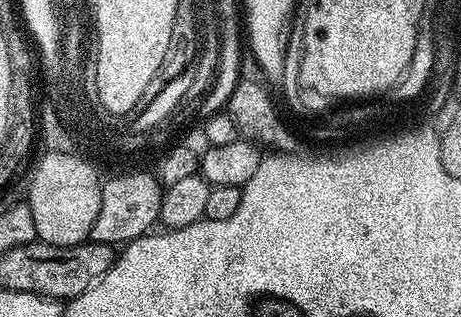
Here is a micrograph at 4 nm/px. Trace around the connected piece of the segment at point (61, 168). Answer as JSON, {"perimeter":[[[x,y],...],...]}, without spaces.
{"perimeter":[[[50,156],[49,159],[43,161],[42,168],[38,169],[38,176],[34,177],[34,185],[28,188],[28,203],[30,209],[32,210],[32,222],[36,222],[36,234],[38,235],[38,240],[44,244],[51,244],[57,248],[71,248],[77,244],[85,244],[90,240],[90,231],[92,226],[96,222],[96,214],[100,214],[100,198],[102,197],[102,185],[103,181],[98,180],[98,172],[92,166],[93,163],[89,159],[85,161],[72,160],[65,156]]]}

